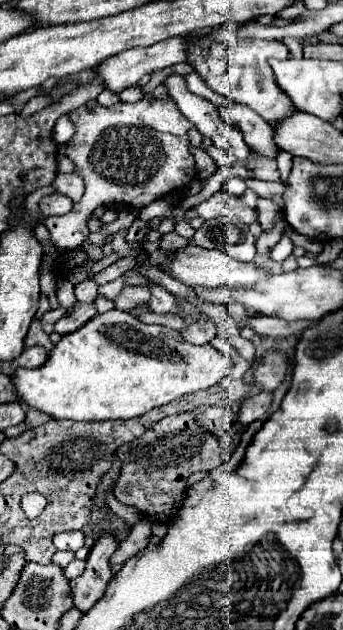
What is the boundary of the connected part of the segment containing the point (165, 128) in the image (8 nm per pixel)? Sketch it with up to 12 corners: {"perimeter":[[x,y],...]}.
{"perimeter":[[173,98],[69,112],[85,194],[45,218],[79,248],[105,204],[143,208],[197,174]]}

